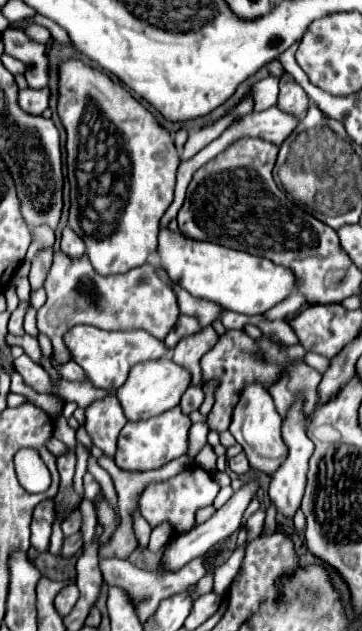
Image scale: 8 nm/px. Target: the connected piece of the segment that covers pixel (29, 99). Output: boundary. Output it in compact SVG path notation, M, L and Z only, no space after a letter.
M26 88L26 90L20 90L18 92L18 106L28 112L28 114L42 114L46 108L48 108L48 88L42 88L42 90L32 90L32 88Z

